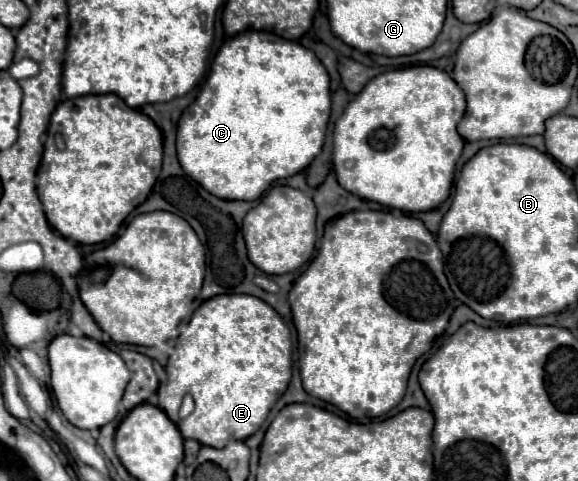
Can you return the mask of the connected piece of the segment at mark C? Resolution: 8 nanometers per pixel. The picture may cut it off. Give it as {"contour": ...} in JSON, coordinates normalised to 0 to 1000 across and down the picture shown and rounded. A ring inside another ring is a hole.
{"contour":[[[424,62],[420,71],[396,77],[384,94],[379,112],[372,116],[362,158],[351,175],[348,195],[317,229],[310,258],[306,258],[306,324],[310,341],[320,353],[324,366],[330,366],[341,383],[348,383],[362,403],[386,412],[386,416],[445,416],[476,374],[500,370],[507,362],[524,358],[542,328],[555,316],[559,295],[562,295],[562,270],[573,237],[573,187],[569,187],[569,154],[562,137],[552,129],[552,121],[528,96],[514,91],[510,85],[483,79],[476,71],[448,67],[448,62]]]}

